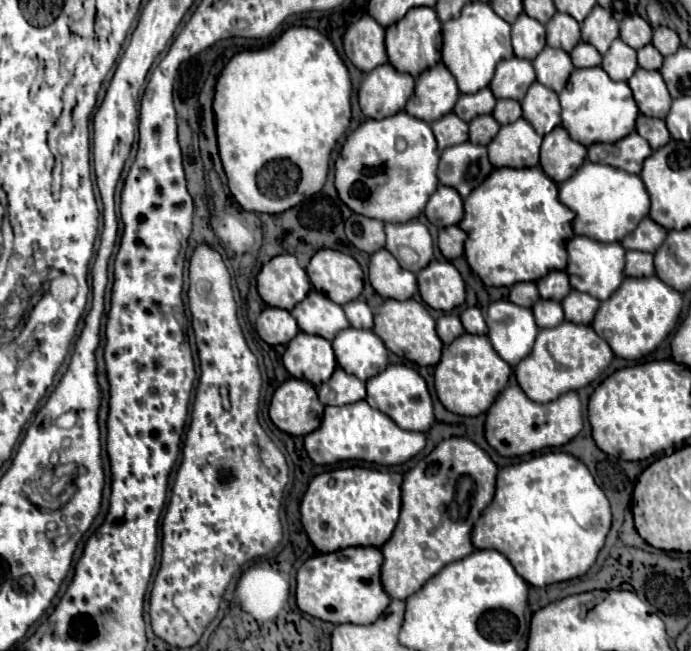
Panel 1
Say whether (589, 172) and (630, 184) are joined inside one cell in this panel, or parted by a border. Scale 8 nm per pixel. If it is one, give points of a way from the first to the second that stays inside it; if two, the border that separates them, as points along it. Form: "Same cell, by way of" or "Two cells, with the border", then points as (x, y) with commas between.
Same cell, by way of (618, 177)

